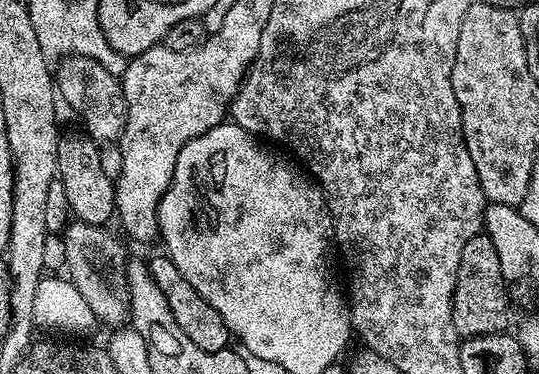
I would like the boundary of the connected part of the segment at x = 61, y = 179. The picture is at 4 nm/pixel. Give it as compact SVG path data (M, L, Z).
M81 131L74 132L71 136L63 135L58 141L58 174L57 183L62 184L62 192L66 195L66 204L74 211L73 219L83 224L97 224L99 226L109 225L109 220L113 221L116 216L114 207L114 186L115 181L106 173L106 164L102 161L103 149L95 144L89 136Z

